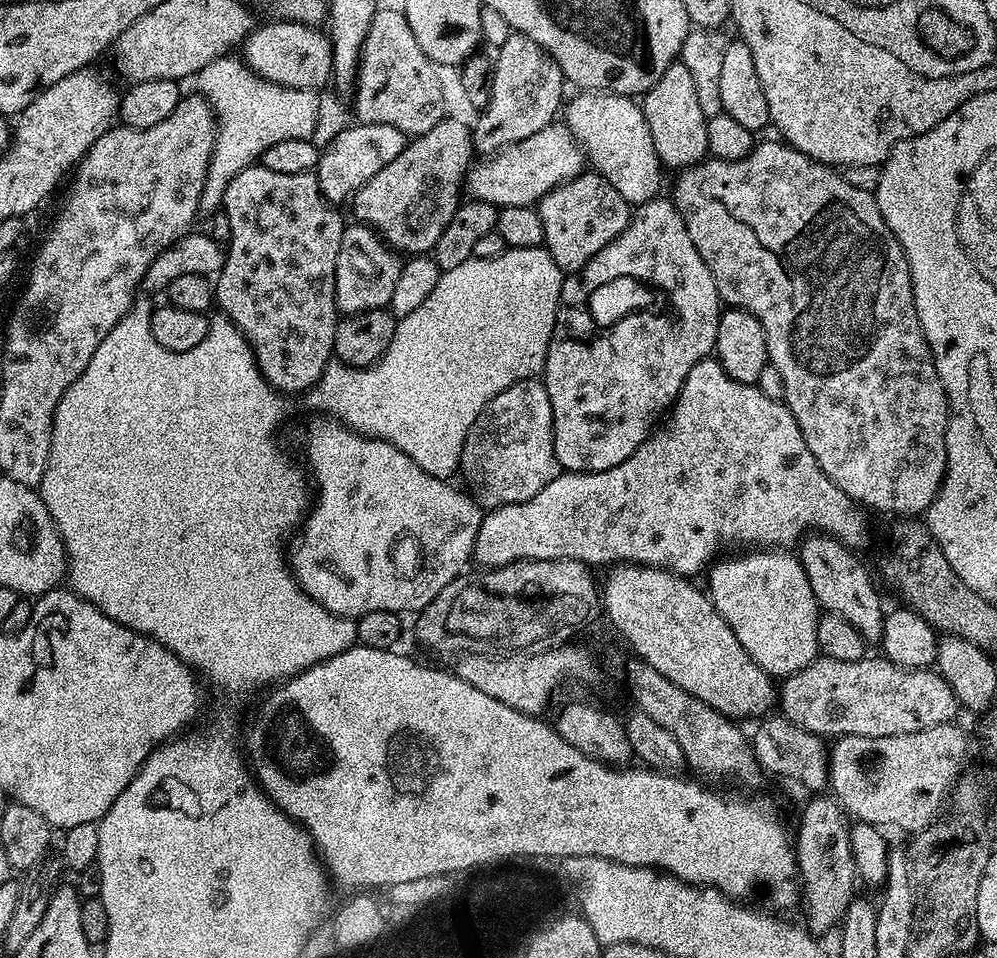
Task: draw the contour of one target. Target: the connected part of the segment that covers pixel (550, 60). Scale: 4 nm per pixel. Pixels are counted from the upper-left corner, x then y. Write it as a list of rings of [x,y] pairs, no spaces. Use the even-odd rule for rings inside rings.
[[[513,32],[494,52],[492,89],[488,105],[474,120],[472,147],[480,154],[495,154],[512,144],[538,134],[547,124],[553,123],[565,103],[566,81],[558,62],[534,38],[522,32]]]

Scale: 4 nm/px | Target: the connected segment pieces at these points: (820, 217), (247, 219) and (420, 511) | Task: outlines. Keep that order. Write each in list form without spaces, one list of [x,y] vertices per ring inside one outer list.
[[[775,140],[757,143],[752,152],[746,154],[746,158],[705,158],[698,164],[679,169],[677,176],[680,177],[672,188],[670,199],[682,214],[686,230],[690,230],[692,244],[698,250],[702,262],[706,262],[721,301],[754,314],[754,318],[762,322],[762,330],[766,332],[768,363],[774,366],[774,370],[778,370],[778,374],[782,374],[783,403],[788,405],[790,414],[794,414],[794,422],[798,422],[798,430],[802,430],[802,438],[806,438],[806,446],[810,446],[810,454],[814,454],[826,478],[830,478],[838,490],[845,492],[865,509],[877,508],[880,512],[893,512],[896,518],[916,518],[919,512],[920,515],[927,513],[928,507],[936,501],[948,469],[948,395],[938,378],[936,363],[932,361],[932,347],[926,342],[918,322],[908,259],[898,238],[894,238],[890,226],[886,226],[876,205],[875,195],[858,190],[858,186],[850,186],[850,182],[846,182],[839,171],[818,160],[812,160],[790,144]]]
[[[253,166],[242,170],[226,186],[226,194],[222,205],[222,214],[230,222],[230,238],[226,241],[226,255],[224,265],[219,276],[214,280],[214,300],[219,311],[231,320],[232,324],[246,339],[252,352],[256,355],[256,364],[260,367],[260,373],[266,378],[266,382],[271,388],[276,389],[281,394],[288,392],[307,393],[309,388],[316,385],[322,378],[326,366],[333,359],[334,353],[334,330],[338,319],[338,309],[336,307],[336,291],[334,290],[334,270],[338,262],[338,246],[342,246],[342,234],[346,227],[346,220],[340,217],[339,207],[328,203],[319,189],[319,182],[315,175],[310,172],[302,174],[277,174],[274,170],[266,170],[263,166]]]
[[[335,418],[316,419],[320,420],[314,421],[309,426],[308,437],[304,440],[304,456],[308,459],[309,466],[312,467],[313,477],[311,476],[311,479],[314,484],[314,479],[316,479],[320,493],[317,496],[315,493],[314,503],[303,521],[302,531],[299,533],[299,536],[301,535],[300,544],[290,548],[290,567],[293,576],[300,581],[301,588],[312,597],[316,604],[321,604],[335,616],[359,618],[370,614],[370,610],[390,610],[401,614],[419,613],[420,609],[427,606],[451,580],[455,580],[469,567],[470,561],[473,559],[472,546],[478,536],[478,526],[484,521],[484,512],[467,491],[459,492],[447,479],[426,474],[426,470],[422,470],[422,466],[418,466],[418,462],[414,462],[414,458],[402,454],[402,450],[398,450],[390,442],[378,440],[375,436],[362,436]]]

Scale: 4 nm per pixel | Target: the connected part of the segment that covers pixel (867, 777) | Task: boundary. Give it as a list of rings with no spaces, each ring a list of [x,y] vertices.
[[[956,722],[939,724],[910,734],[878,738],[839,737],[831,745],[828,758],[828,783],[831,795],[853,821],[877,826],[893,824],[894,827],[908,832],[907,834],[923,832],[933,823],[932,811],[947,796],[949,799],[954,785],[961,779],[960,767],[968,760],[968,736],[958,725]]]

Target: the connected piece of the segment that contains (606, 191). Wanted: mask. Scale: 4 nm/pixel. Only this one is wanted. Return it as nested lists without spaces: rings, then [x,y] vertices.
[[[585,170],[545,194],[538,202],[538,211],[544,231],[543,247],[547,248],[561,272],[571,274],[584,268],[602,246],[626,230],[630,205],[599,172]]]

